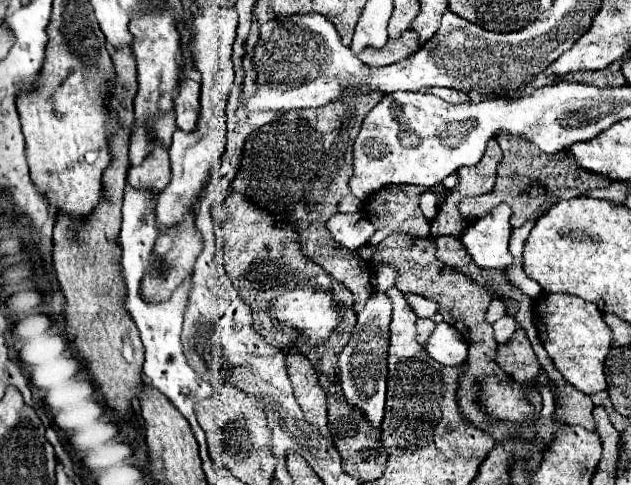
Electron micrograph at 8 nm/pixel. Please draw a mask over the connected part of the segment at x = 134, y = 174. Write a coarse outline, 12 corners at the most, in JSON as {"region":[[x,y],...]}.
{"region":[[154,146],[129,168],[131,186],[161,192],[171,180],[169,153]]}

